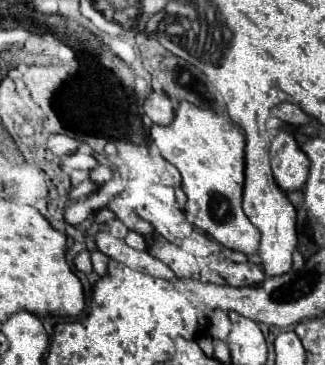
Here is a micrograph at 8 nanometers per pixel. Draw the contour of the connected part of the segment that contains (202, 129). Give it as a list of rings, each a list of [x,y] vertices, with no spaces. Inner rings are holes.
[[[183,100],[175,108],[175,120],[169,126],[151,126],[151,138],[161,156],[183,176],[181,188],[187,194],[187,222],[213,236],[225,248],[239,250],[247,256],[255,254],[259,248],[259,230],[241,208],[245,186],[245,136],[231,118]]]

